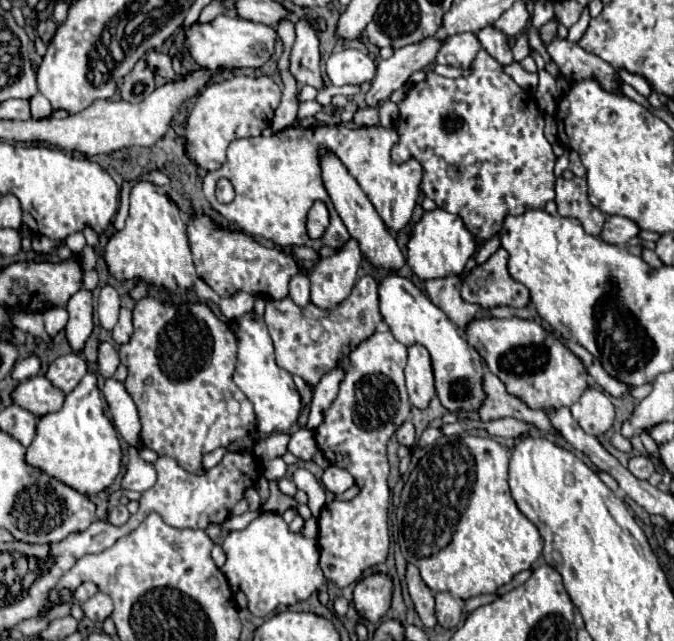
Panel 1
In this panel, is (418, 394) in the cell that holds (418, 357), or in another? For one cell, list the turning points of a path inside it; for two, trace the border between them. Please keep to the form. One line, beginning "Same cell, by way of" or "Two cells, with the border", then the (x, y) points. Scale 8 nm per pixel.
Same cell, by way of (420, 376)

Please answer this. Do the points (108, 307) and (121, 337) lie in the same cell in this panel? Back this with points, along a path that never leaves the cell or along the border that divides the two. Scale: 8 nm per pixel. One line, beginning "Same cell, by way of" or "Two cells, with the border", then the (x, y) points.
Two cells, with the border (110, 331), (113, 330), (115, 324), (117, 324), (118, 322), (118, 315), (120, 312), (120, 307), (122, 305)

